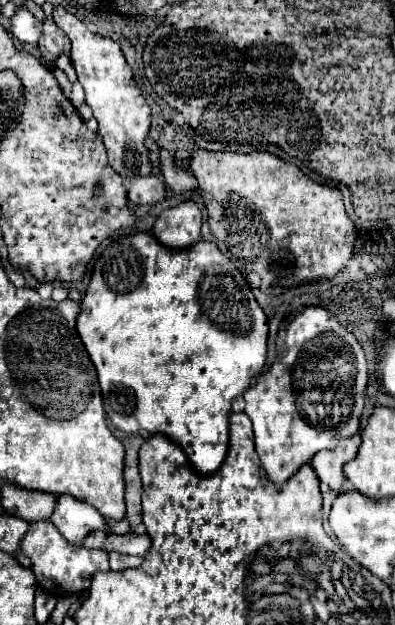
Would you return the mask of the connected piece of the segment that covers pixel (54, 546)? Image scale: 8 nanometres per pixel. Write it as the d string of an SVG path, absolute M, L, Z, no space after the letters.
M34 521L28 527L28 533L22 539L22 553L32 559L32 571L42 589L52 595L72 595L84 593L90 587L90 579L96 571L108 571L108 553L104 549L86 549L82 545L72 545L64 541L60 531L52 521Z

